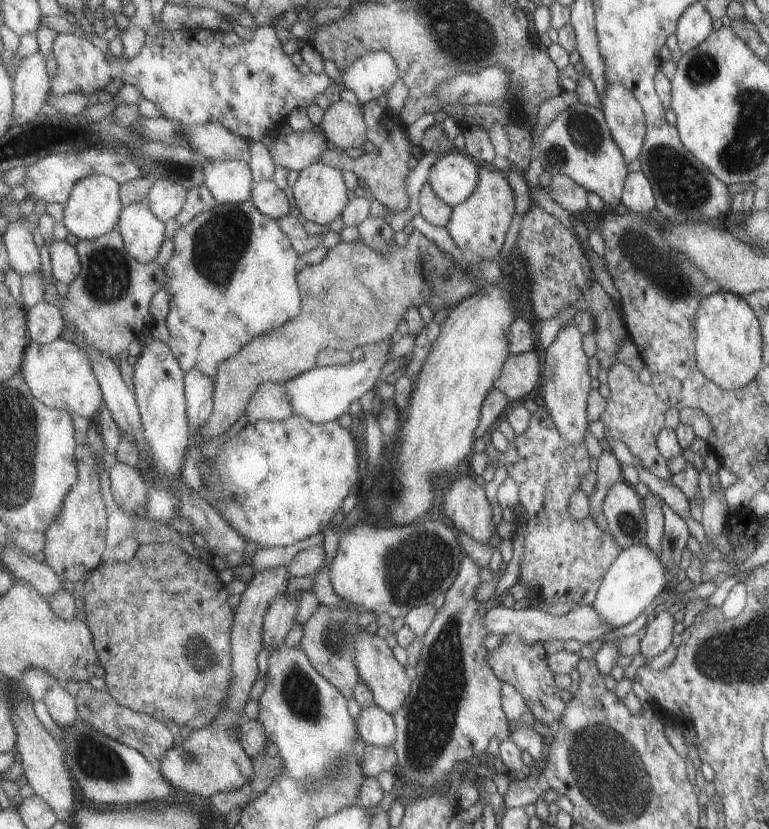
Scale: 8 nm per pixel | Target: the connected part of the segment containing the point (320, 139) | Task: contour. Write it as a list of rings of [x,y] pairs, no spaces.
[[[321,128],[293,131],[286,136],[278,136],[271,146],[270,156],[275,165],[299,173],[323,158],[331,143]]]

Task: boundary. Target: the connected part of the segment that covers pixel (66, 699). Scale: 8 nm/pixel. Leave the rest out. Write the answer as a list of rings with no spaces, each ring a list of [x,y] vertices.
[[[55,684],[51,690],[48,690],[43,700],[53,720],[61,728],[69,728],[69,726],[73,726],[79,720],[76,696],[71,696],[70,692],[67,692],[59,684]]]

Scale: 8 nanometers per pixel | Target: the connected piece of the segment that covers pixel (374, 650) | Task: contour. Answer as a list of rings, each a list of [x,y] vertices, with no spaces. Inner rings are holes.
[[[361,629],[355,640],[355,664],[358,666],[361,680],[371,688],[375,705],[379,708],[393,714],[409,700],[413,681],[407,676],[404,668],[407,664],[407,650],[398,643],[391,648],[387,646],[385,638]]]

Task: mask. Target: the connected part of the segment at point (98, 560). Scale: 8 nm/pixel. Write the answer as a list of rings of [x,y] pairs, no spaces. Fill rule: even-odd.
[[[89,443],[78,446],[75,452],[78,463],[78,484],[71,490],[63,506],[62,514],[44,533],[47,536],[44,556],[45,564],[51,566],[62,580],[86,581],[91,573],[104,561],[106,536],[108,533],[108,512],[101,492],[97,459]]]

